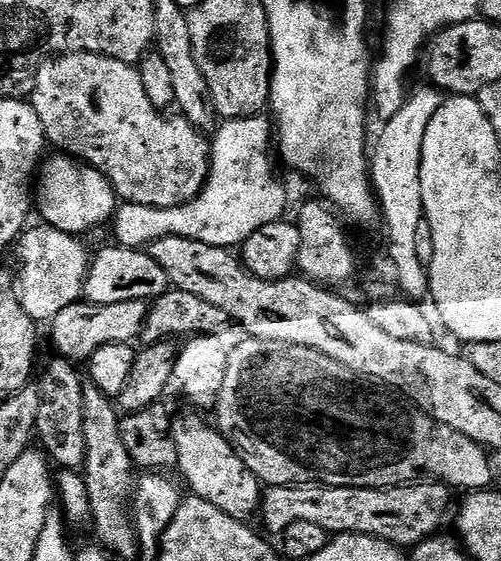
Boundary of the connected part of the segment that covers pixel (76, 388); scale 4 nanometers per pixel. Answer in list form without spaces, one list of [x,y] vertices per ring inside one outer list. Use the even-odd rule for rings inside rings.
[[[54,357],[36,381],[38,394],[42,396],[40,411],[36,415],[36,433],[42,437],[41,448],[58,469],[81,470],[86,464],[84,441],[83,380],[78,379],[77,369],[66,358]]]

